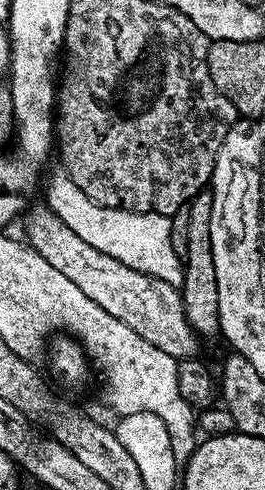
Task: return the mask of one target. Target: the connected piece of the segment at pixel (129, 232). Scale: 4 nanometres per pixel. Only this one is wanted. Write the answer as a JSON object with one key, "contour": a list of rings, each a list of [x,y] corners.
{"contour":[[[56,172],[47,184],[45,202],[73,233],[99,252],[112,256],[133,270],[159,278],[175,288],[182,287],[183,260],[173,250],[170,217],[156,212],[131,212],[95,204],[65,172]]]}

